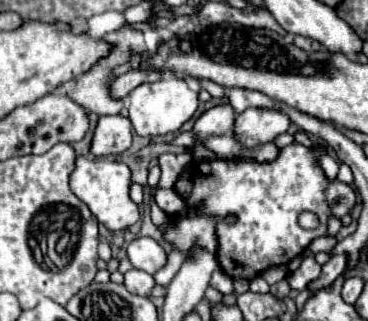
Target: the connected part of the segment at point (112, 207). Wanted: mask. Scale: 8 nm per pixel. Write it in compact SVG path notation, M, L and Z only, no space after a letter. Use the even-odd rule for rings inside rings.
M77 156L75 170L69 176L69 184L71 184L73 194L79 200L83 200L89 206L89 210L95 214L95 218L109 230L125 230L141 218L139 206L129 198L131 170L123 162L101 160L101 158L91 158L91 156Z

